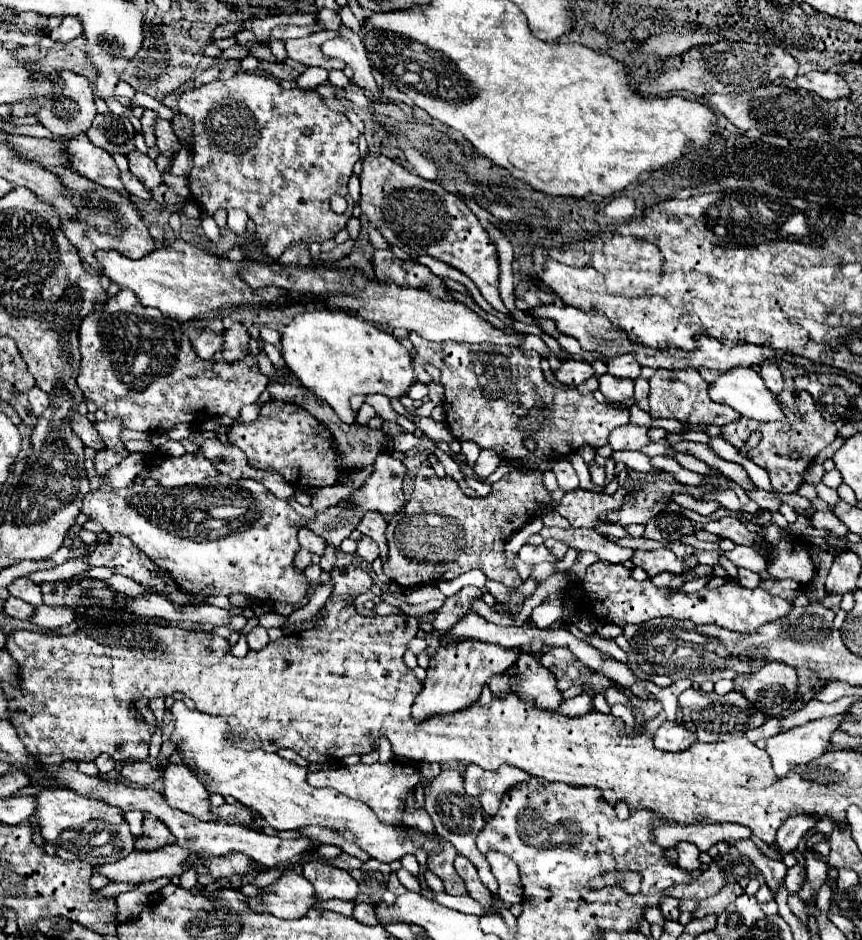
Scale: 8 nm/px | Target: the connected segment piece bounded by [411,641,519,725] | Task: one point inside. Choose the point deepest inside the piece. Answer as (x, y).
(456, 676)

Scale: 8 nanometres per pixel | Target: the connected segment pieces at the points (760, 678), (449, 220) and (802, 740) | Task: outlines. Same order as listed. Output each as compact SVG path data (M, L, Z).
M767 663L757 673L737 675L733 685L765 715L779 715L787 713L791 701L795 701L797 673L789 665Z
M369 153L361 159L361 211L369 223L387 239L389 245L405 249L409 255L429 255L463 271L479 287L485 301L501 313L509 313L497 299L499 295L499 259L497 249L479 219L463 199L449 193L443 185L427 181L385 155Z
M839 715L825 717L769 737L765 751L771 757L775 775L783 777L795 765L821 757L827 751L831 731L839 729L839 721Z

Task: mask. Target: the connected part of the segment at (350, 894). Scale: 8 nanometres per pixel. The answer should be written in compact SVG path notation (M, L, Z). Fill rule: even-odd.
M313 861L303 865L303 877L313 883L315 895L321 901L327 899L343 899L353 901L359 893L357 881L351 877L349 871L333 867L331 863Z

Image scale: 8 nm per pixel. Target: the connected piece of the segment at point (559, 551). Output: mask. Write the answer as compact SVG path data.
M545 539L545 547L557 557L557 559L563 559L565 557L565 553L567 553L567 545L565 543L561 543L561 541L555 541L555 539Z

